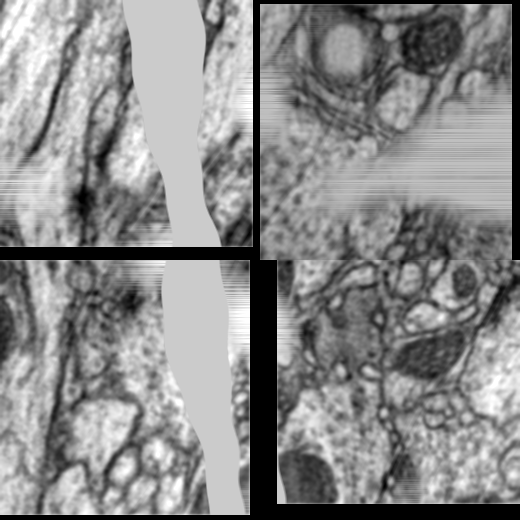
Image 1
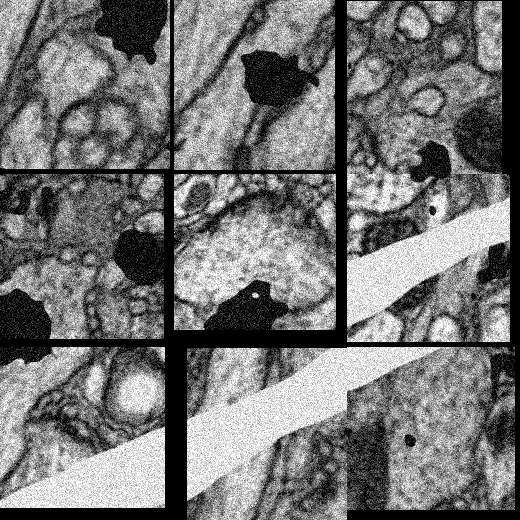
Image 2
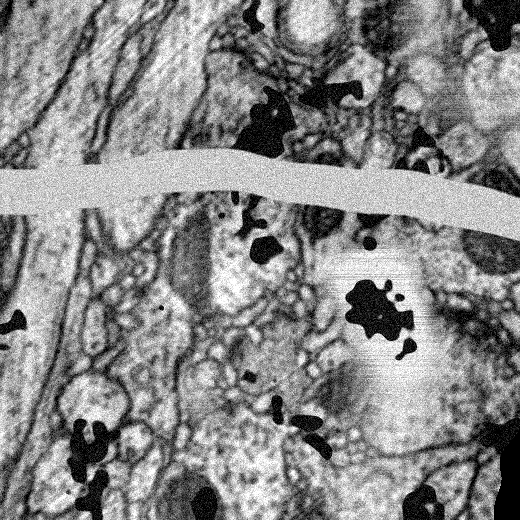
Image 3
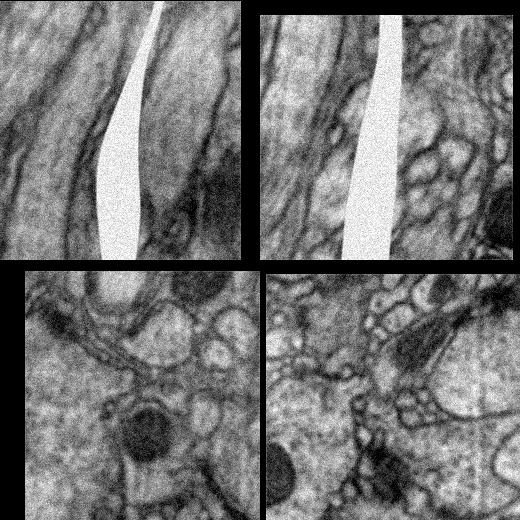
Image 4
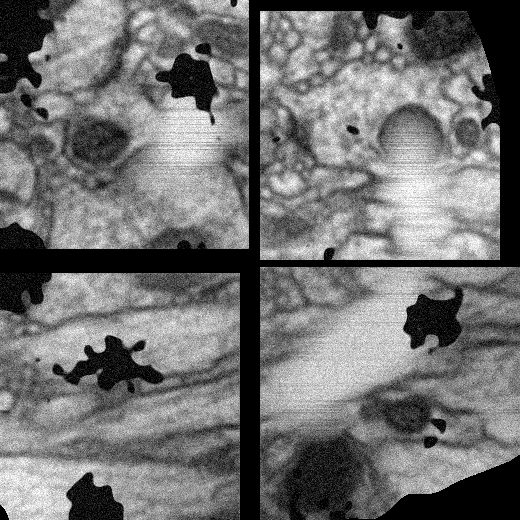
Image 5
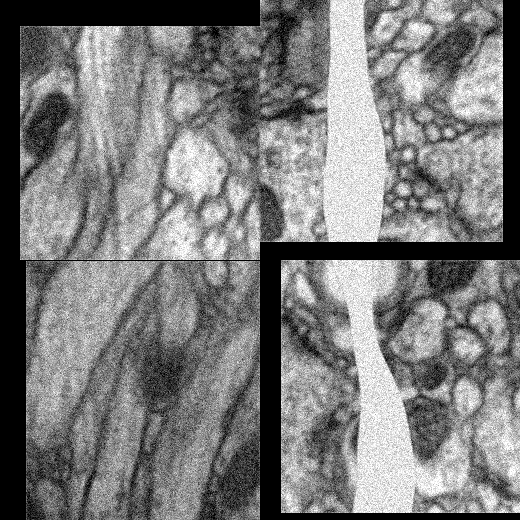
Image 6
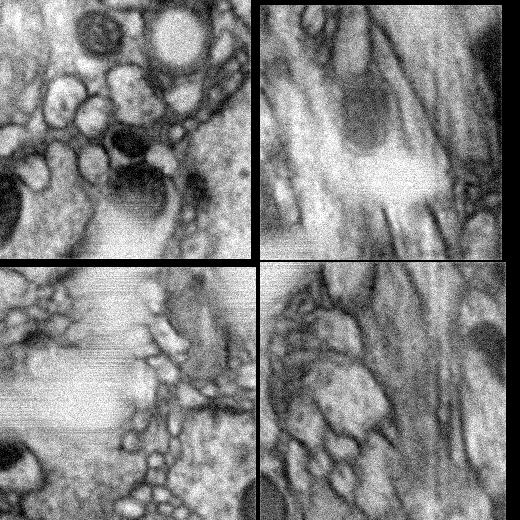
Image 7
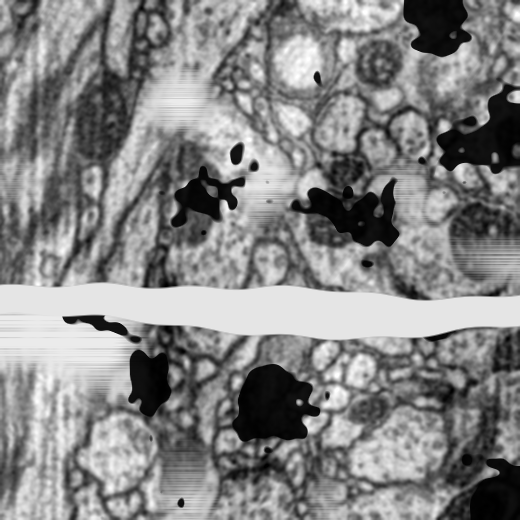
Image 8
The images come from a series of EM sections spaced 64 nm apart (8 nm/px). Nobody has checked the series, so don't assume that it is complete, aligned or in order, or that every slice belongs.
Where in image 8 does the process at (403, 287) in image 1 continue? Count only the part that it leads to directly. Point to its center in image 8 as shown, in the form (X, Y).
(325, 353)

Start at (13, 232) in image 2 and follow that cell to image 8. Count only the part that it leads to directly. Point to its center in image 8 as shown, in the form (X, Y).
(227, 441)

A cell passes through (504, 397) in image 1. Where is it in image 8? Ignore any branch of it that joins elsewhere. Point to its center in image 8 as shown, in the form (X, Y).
(413, 445)

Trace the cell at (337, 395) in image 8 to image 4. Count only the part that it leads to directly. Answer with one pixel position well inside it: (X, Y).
(397, 321)

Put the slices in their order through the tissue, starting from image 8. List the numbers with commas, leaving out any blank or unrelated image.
8, 7, 6, 5, 4, 3, 2, 1

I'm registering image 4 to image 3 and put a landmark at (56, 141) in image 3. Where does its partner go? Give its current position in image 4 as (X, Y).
(52, 127)

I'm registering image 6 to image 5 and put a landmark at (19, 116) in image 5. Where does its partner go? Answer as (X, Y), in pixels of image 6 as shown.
(465, 367)

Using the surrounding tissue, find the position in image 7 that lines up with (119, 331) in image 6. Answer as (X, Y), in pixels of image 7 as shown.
(400, 72)

